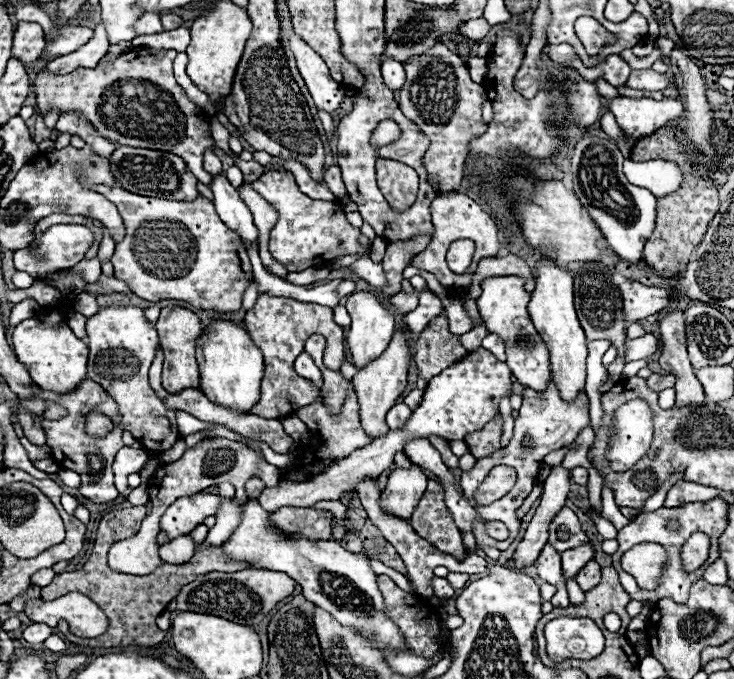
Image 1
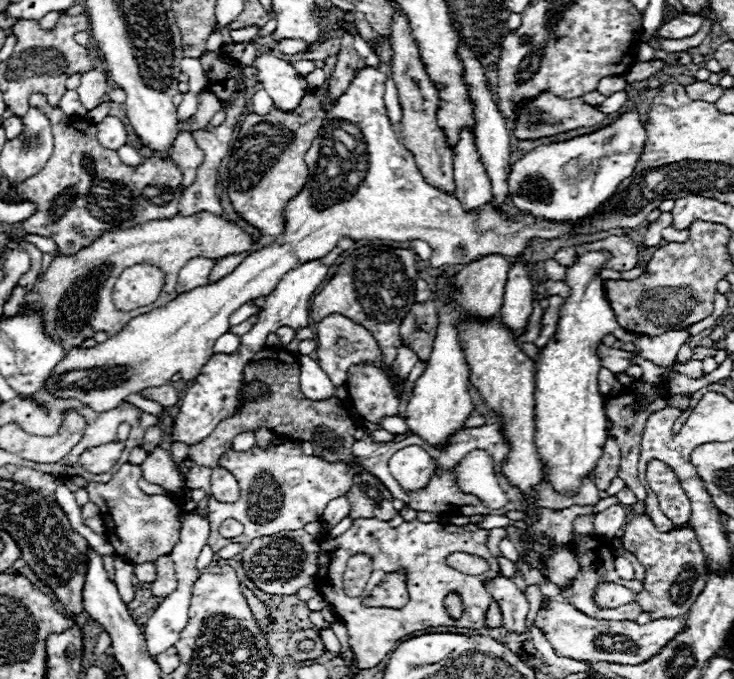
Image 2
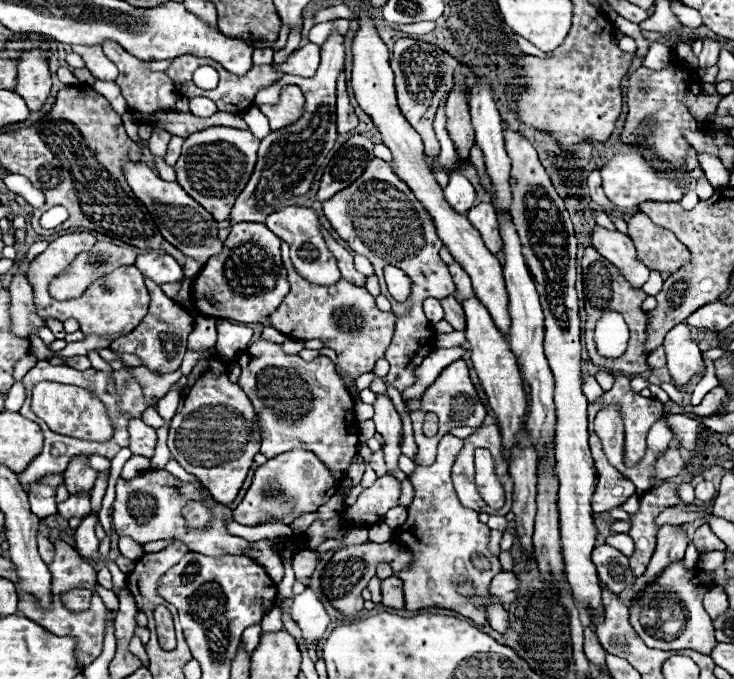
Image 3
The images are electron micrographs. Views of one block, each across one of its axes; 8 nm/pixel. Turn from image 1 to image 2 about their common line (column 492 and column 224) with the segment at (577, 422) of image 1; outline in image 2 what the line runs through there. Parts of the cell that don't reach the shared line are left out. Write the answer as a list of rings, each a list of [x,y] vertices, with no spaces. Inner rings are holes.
[[[288,442],[280,446],[270,444],[268,448],[252,446],[246,452],[228,450],[220,456],[218,466],[234,474],[240,486],[240,498],[232,504],[218,502],[213,496],[208,499],[208,520],[212,524],[208,546],[214,550],[214,554],[232,542],[250,542],[260,536],[270,536],[282,530],[300,530],[308,522],[318,522],[330,500],[346,496],[352,486],[352,478],[358,472],[358,468],[352,470],[340,462],[330,464],[316,456],[306,456],[300,442]],[[226,518],[236,518],[244,524],[244,532],[234,540],[224,540],[218,534],[218,528]]]

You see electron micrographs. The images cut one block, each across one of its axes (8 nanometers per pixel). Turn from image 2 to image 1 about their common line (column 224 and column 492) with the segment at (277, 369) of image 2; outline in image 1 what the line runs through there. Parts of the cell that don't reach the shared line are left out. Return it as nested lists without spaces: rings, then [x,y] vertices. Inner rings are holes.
[[[496,414],[496,418],[490,420],[482,430],[468,434],[464,442],[468,444],[470,452],[476,458],[484,458],[500,448],[500,436],[502,436],[502,414]]]

